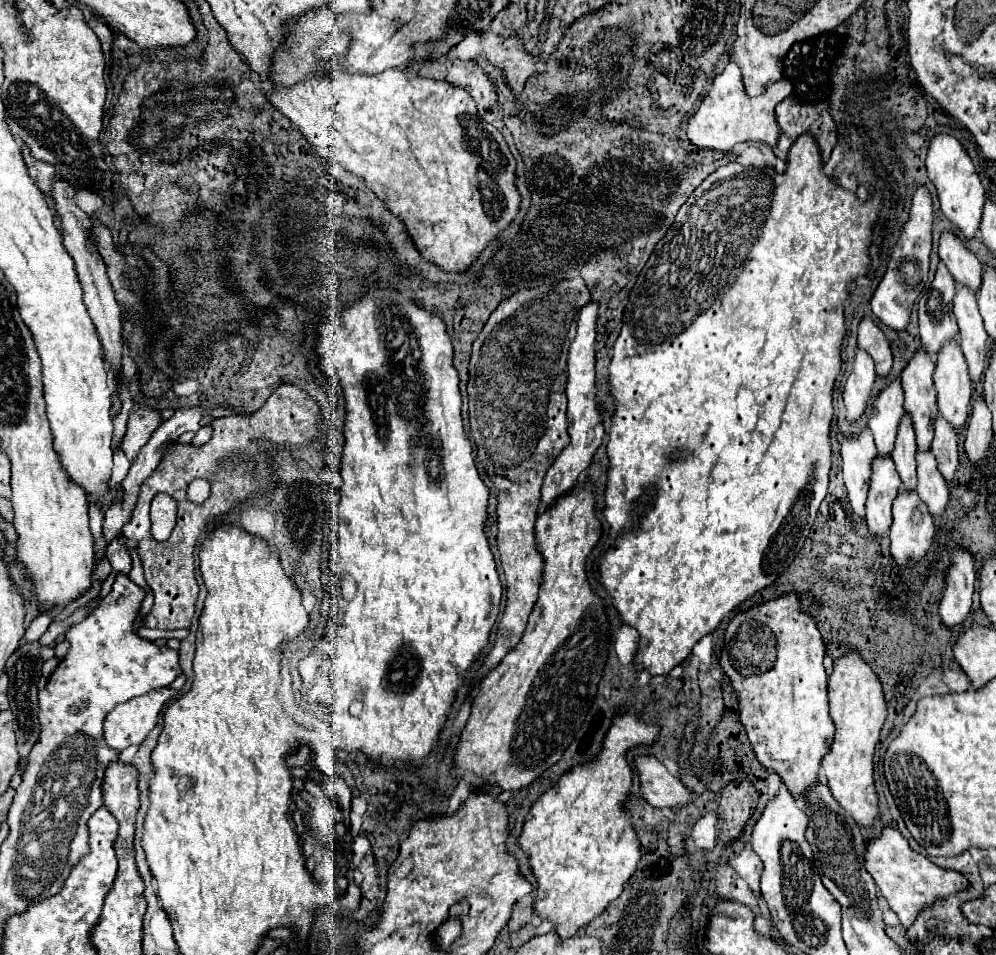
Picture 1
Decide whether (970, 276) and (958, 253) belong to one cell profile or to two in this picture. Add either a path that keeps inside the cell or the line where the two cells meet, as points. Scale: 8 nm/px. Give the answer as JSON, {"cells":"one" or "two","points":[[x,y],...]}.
{"cells":"one","points":[[966,262]]}

